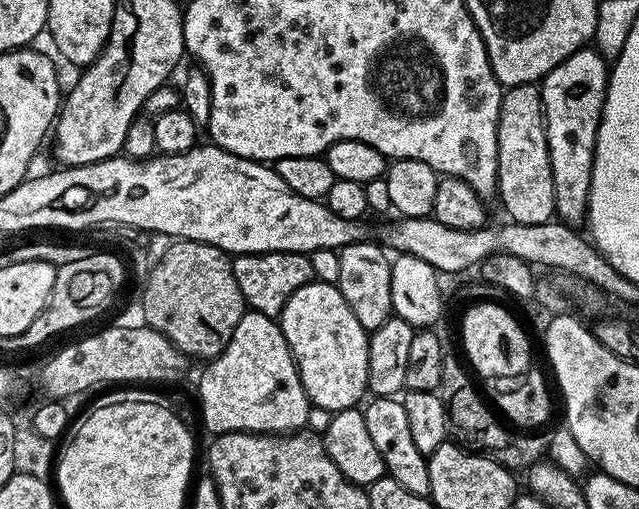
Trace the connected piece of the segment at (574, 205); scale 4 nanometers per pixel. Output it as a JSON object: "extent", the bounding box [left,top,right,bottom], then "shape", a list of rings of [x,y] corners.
{"extent":[540,46,610,225],"shape":[[[586,46],[567,58],[540,81],[541,106],[545,110],[547,150],[553,171],[553,206],[563,224],[580,225],[589,210],[589,191],[597,131],[609,85],[610,65],[596,47]]]}

